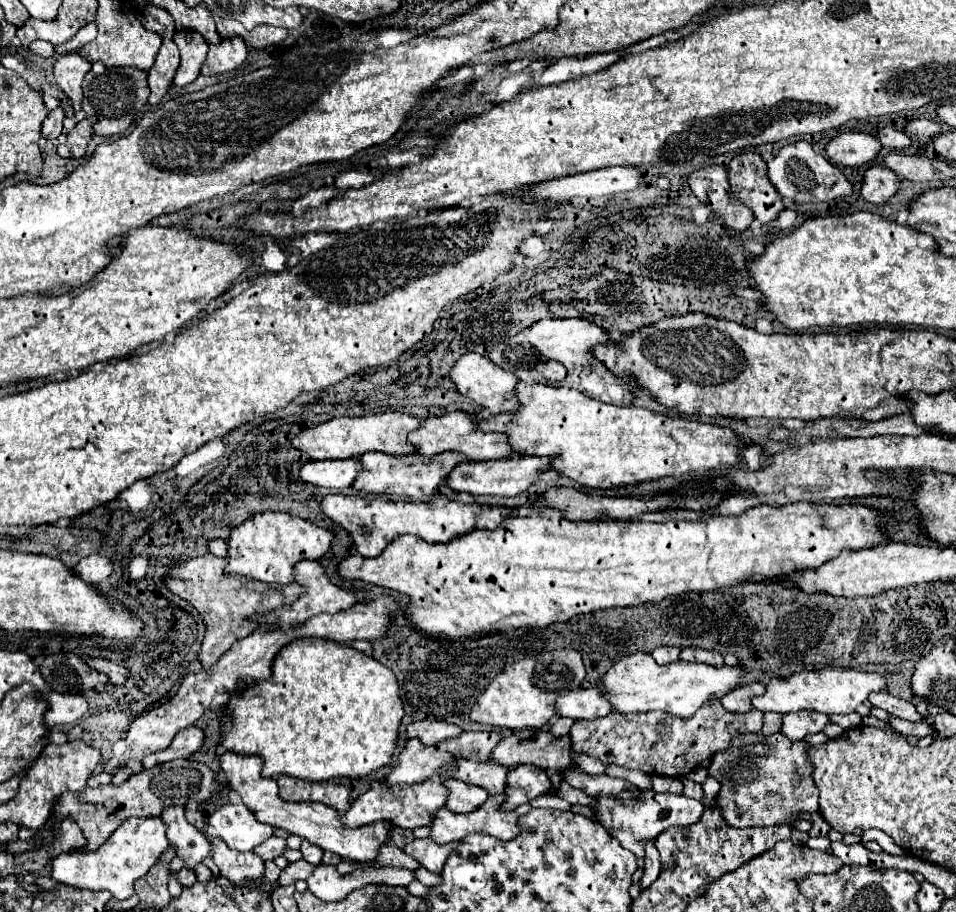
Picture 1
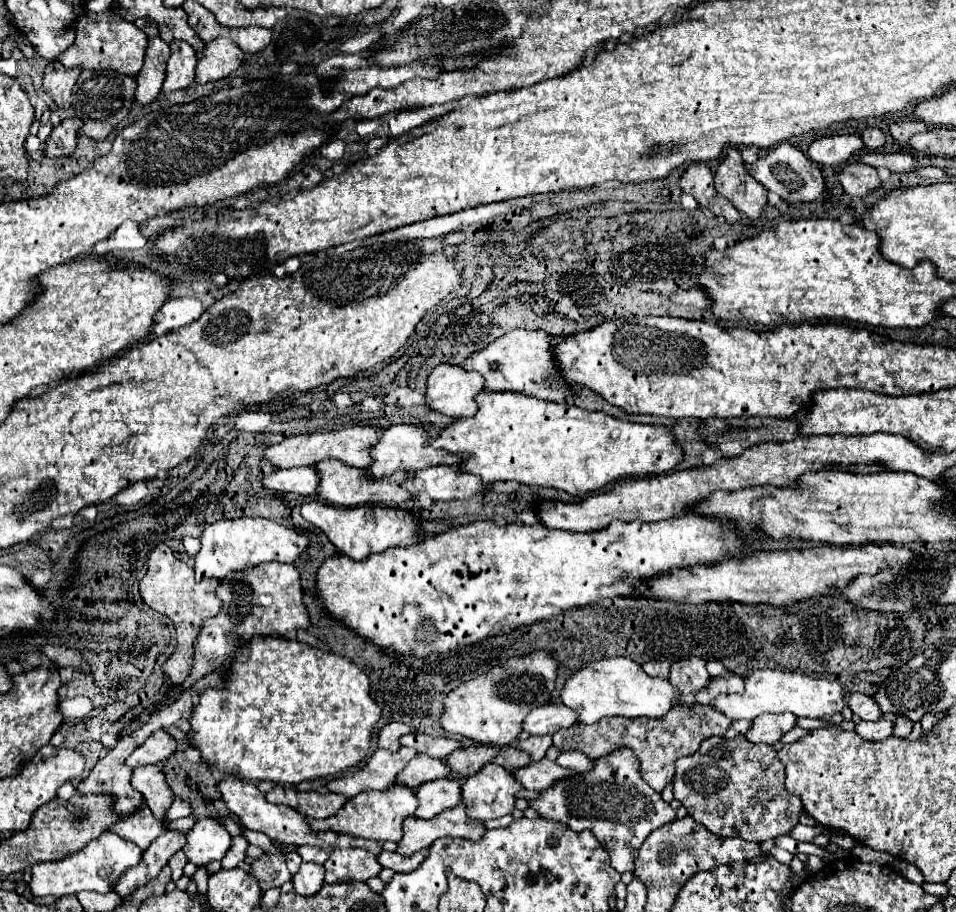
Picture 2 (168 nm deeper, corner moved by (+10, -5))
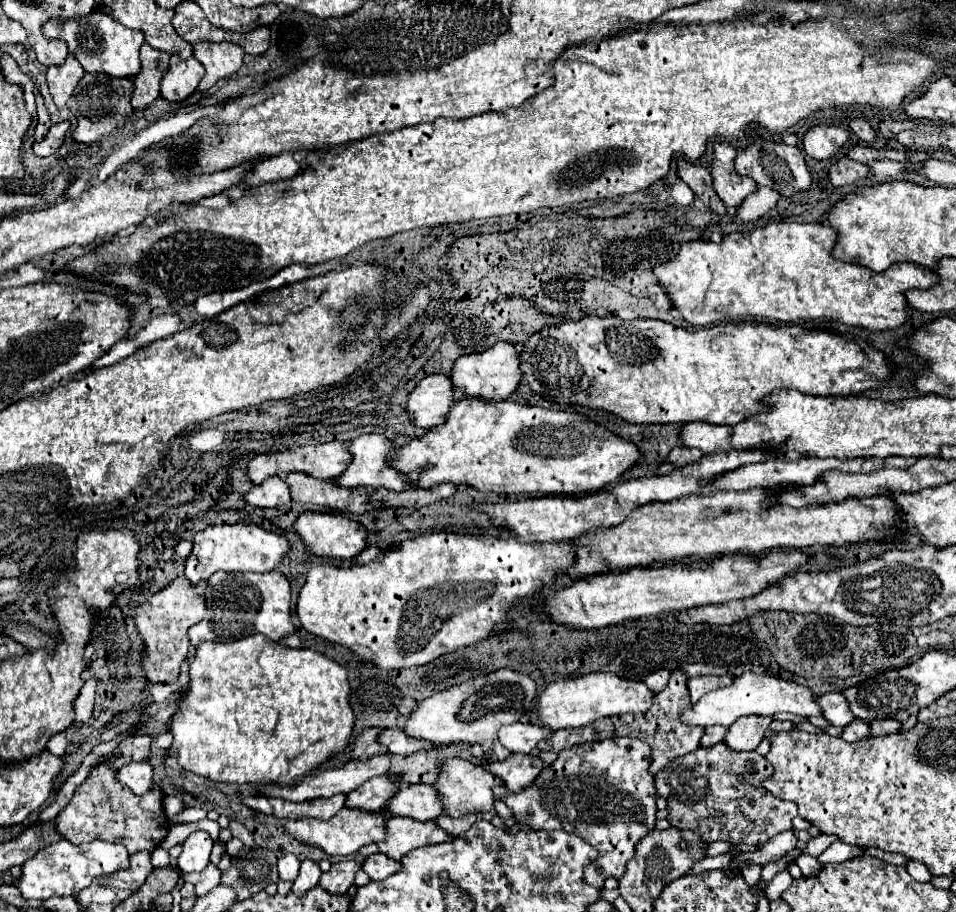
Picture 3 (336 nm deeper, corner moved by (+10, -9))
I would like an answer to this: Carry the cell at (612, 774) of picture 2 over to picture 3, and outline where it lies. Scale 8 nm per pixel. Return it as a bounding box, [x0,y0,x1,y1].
[503,738,657,888]

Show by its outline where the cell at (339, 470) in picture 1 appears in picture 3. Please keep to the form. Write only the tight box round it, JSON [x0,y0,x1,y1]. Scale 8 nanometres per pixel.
[245,476,291,508]

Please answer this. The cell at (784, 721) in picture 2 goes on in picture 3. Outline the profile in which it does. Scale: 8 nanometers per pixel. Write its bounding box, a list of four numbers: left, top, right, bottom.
[725,716,773,750]

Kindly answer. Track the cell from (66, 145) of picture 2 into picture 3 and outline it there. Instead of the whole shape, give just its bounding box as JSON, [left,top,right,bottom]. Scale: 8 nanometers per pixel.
[33,122,69,158]

